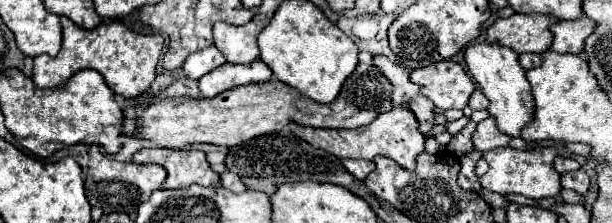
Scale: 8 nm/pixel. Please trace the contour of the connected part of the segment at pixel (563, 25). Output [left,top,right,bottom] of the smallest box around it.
[550,16,596,54]

